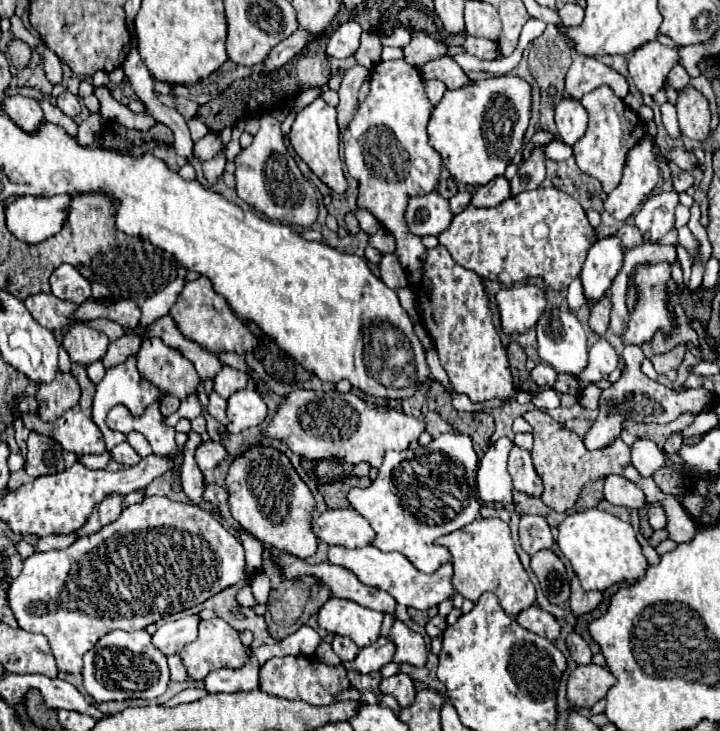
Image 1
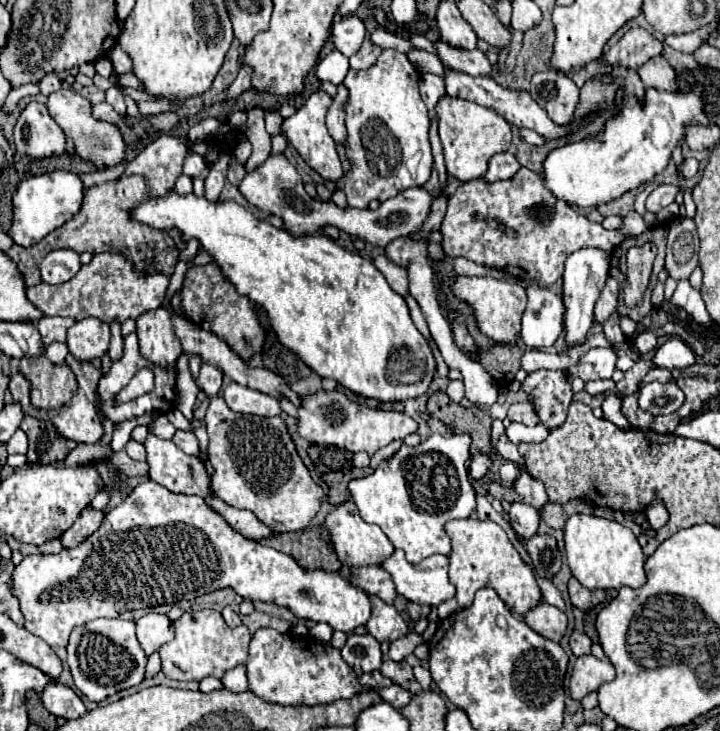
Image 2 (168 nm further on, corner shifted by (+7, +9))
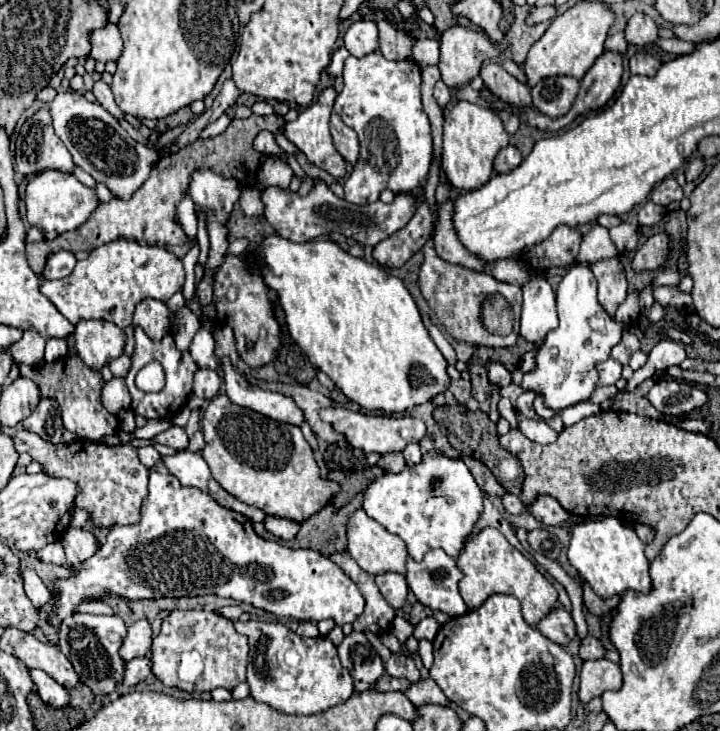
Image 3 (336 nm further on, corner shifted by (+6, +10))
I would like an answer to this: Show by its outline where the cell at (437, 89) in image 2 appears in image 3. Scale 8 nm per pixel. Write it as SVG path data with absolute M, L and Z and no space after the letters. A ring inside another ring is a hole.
M438 80L436 86L434 86L434 98L436 98L436 102L438 102L442 108L448 106L448 102L450 102L450 90L448 90L448 86L446 86L442 80Z

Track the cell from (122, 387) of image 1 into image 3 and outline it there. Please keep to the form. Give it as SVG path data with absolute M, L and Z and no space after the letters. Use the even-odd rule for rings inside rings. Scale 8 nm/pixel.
M136 328L134 330L134 338L136 338L136 348L134 348L134 354L132 354L132 366L130 366L130 370L128 370L128 374L126 374L126 386L128 386L128 390L130 390L130 396L132 396L132 404L130 404L130 410L136 414L136 416L144 416L144 418L172 418L172 416L176 416L180 410L182 410L182 406L186 404L186 400L188 400L188 394L190 394L190 386L192 386L192 378L194 378L194 372L198 370L198 366L196 366L196 362L192 360L192 356L190 356L190 352L176 352L176 346L174 346L174 338L172 338L172 334L168 334L166 338L162 338L162 342L150 342L150 338L146 336L146 332L142 330L142 328ZM152 360L158 360L162 366L164 366L164 370L166 370L166 386L164 386L164 390L162 392L158 392L158 394L146 394L146 392L140 392L138 388L136 388L136 384L134 384L134 376L136 376L136 372L144 366L144 364L148 364L148 362L152 362Z

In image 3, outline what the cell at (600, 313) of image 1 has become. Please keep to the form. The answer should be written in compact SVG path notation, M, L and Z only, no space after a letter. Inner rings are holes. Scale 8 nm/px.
M618 258L602 260L590 266L598 280L598 302L614 316L616 308L626 300L626 276Z

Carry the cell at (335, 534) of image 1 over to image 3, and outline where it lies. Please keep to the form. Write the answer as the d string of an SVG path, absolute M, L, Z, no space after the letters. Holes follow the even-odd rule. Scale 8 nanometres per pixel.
M356 510L350 516L350 520L346 524L346 536L348 536L348 554L368 574L374 574L374 576L382 574L382 572L400 572L400 574L404 574L404 570L406 570L404 566L406 566L406 560L408 560L404 540L398 538L396 534L390 534L384 526L380 526L378 522L368 518L364 510Z

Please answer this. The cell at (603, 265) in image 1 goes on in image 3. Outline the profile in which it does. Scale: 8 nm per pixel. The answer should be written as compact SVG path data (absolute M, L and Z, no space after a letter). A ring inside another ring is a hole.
M574 264L562 278L556 304L560 326L552 330L536 354L536 370L524 374L520 386L524 390L536 390L546 398L546 406L562 410L580 402L586 402L594 392L598 378L594 378L594 364L610 356L612 346L620 342L624 324L614 322L598 304L598 282L588 264Z

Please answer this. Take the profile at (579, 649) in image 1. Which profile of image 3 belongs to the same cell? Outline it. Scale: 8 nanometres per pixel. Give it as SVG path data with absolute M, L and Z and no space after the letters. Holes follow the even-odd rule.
M586 636L582 640L582 644L580 644L580 650L578 650L578 654L580 654L582 660L598 660L598 658L604 656L604 652L606 652L604 646L594 636Z

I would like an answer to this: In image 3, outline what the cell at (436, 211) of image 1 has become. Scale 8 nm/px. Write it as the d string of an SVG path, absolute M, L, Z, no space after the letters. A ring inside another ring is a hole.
M316 180L316 186L304 198L292 190L268 186L262 190L262 204L266 208L264 216L274 226L276 234L290 242L310 242L320 234L340 232L348 238L354 238L362 246L366 244L376 246L378 242L382 242L384 238L392 236L394 232L402 230L408 224L408 220L416 214L418 196L414 192L408 192L408 194L396 194L390 204L376 200L366 206L356 206L334 196L322 180Z

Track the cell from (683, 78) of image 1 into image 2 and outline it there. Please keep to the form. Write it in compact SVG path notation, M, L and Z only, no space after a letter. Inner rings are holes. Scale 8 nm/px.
M653 57L647 63L643 63L639 69L639 77L645 87L663 89L663 91L677 91L679 85L675 83L675 71L667 63L665 57Z

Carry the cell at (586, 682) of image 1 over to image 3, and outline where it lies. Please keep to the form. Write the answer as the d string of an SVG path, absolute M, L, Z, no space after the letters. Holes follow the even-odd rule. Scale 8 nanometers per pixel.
M600 658L600 660L586 660L580 672L580 702L588 704L594 696L600 696L606 690L618 690L622 686L620 666Z

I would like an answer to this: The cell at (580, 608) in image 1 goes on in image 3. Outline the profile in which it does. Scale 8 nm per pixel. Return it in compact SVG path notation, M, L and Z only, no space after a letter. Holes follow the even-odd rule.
M582 584L582 598L584 598L584 606L592 614L596 614L596 616L606 614L608 610L614 610L616 604L618 604L618 596L614 596L614 598L600 598L598 594L594 594L594 590L588 584Z

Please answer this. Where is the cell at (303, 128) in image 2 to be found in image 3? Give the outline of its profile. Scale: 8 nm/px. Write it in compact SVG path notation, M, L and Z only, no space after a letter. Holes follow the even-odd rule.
M326 88L312 106L308 106L304 112L300 112L300 116L298 116L296 120L292 120L292 122L286 124L286 138L288 138L300 152L304 152L306 158L308 158L314 166L326 170L326 172L332 174L334 178L344 178L344 174L346 174L346 162L344 162L344 158L338 154L338 150L334 148L332 138L330 138L330 130L328 130L328 122L330 122L334 98L336 98L336 90L334 90L334 88Z

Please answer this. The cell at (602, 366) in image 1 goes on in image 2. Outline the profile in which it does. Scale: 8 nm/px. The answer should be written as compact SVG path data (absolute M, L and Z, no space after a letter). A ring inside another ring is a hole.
M589 349L581 359L577 361L577 375L583 381L595 381L595 379L611 379L613 371L617 369L617 353L613 349Z

